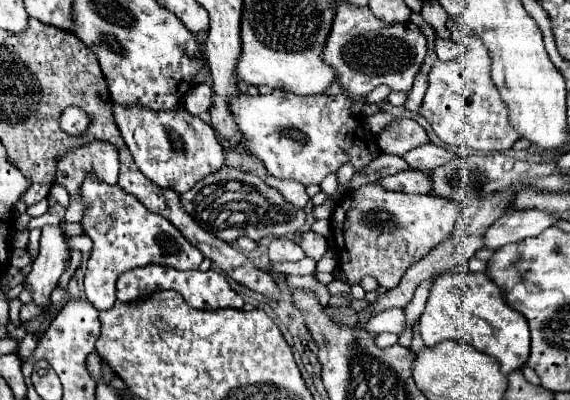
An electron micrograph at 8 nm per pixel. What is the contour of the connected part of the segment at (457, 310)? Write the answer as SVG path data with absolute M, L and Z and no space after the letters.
M441 274L429 290L419 326L425 346L435 346L443 340L469 344L475 350L495 358L501 364L503 374L519 370L529 358L531 338L527 320L503 302L503 294L485 274Z

